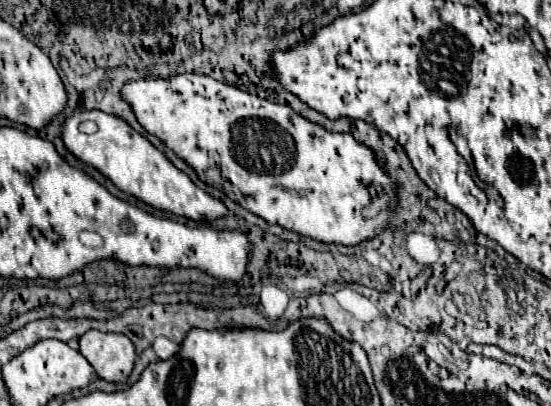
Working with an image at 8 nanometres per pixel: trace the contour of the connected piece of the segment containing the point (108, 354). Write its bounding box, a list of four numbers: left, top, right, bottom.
[80,331,136,383]

